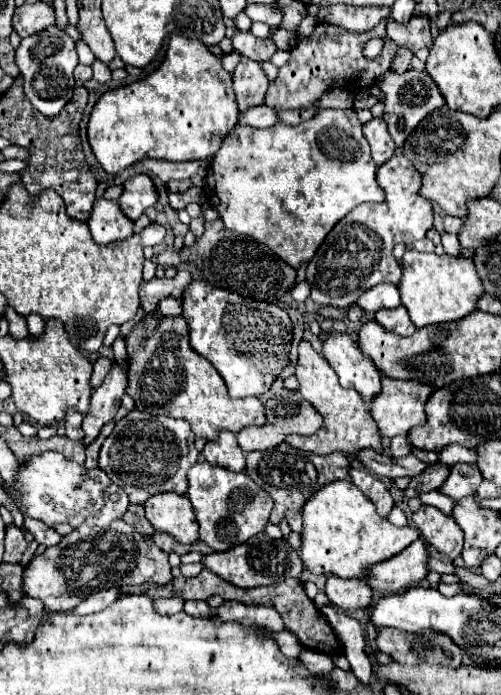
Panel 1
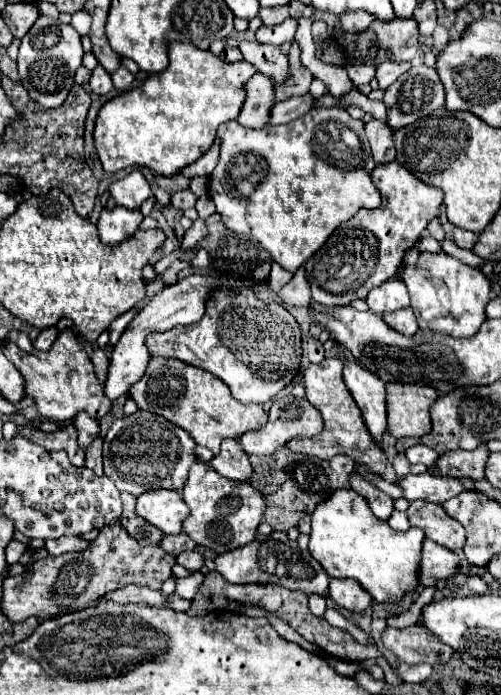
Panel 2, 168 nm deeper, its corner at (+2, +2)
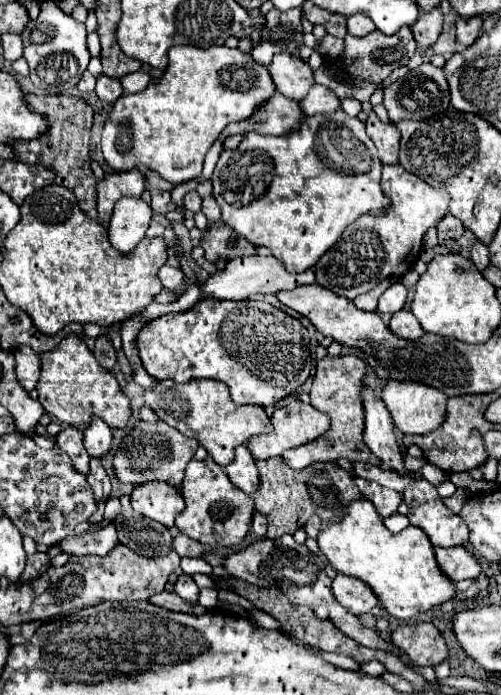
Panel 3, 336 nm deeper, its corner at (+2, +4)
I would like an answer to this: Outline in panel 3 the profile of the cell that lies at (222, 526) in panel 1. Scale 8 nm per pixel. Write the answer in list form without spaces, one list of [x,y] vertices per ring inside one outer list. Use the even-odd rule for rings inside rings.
[[[212,458],[190,460],[180,492],[186,500],[186,510],[176,518],[176,528],[182,534],[186,534],[192,540],[198,540],[204,546],[210,546],[212,550],[232,548],[244,540],[244,536],[250,530],[254,502],[230,482],[224,468],[214,464]]]

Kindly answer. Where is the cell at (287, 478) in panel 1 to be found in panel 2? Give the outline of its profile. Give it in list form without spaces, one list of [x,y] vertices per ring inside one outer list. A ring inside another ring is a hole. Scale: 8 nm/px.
[[[288,446],[278,448],[270,456],[250,456],[252,476],[250,484],[266,496],[266,512],[264,522],[268,522],[274,530],[288,532],[298,524],[304,514],[312,514],[318,502],[330,498],[330,494],[338,488],[350,488],[348,478],[354,470],[354,460],[350,456],[338,454],[330,460],[320,460],[306,454],[296,454]]]

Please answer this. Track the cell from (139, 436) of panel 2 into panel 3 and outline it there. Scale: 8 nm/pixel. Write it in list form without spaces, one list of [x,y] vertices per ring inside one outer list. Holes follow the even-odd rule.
[[[140,422],[134,430],[126,430],[126,432],[128,436],[124,438],[122,448],[116,452],[116,458],[114,458],[118,480],[132,486],[152,482],[152,480],[164,480],[180,488],[184,478],[184,468],[194,458],[198,440],[182,436],[178,430],[170,428],[166,422],[158,422],[158,424]]]

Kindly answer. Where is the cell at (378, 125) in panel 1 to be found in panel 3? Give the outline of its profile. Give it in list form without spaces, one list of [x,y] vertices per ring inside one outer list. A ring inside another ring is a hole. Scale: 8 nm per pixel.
[[[372,112],[366,120],[366,132],[372,138],[372,142],[378,148],[378,158],[382,164],[394,164],[398,162],[398,150],[400,150],[400,132],[394,124],[384,124],[378,120],[378,116]]]

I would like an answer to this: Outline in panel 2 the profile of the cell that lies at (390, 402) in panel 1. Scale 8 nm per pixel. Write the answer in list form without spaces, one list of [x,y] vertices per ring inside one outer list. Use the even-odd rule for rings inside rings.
[[[386,384],[386,412],[388,432],[394,438],[424,436],[432,430],[430,404],[438,398],[438,392],[420,384]]]

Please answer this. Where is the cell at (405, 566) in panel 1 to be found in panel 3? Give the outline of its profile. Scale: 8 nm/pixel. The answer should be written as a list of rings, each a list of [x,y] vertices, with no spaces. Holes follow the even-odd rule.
[[[454,546],[454,548],[434,548],[436,560],[442,568],[442,572],[458,582],[458,580],[476,580],[480,574],[480,562],[478,558],[466,548],[466,546]]]

